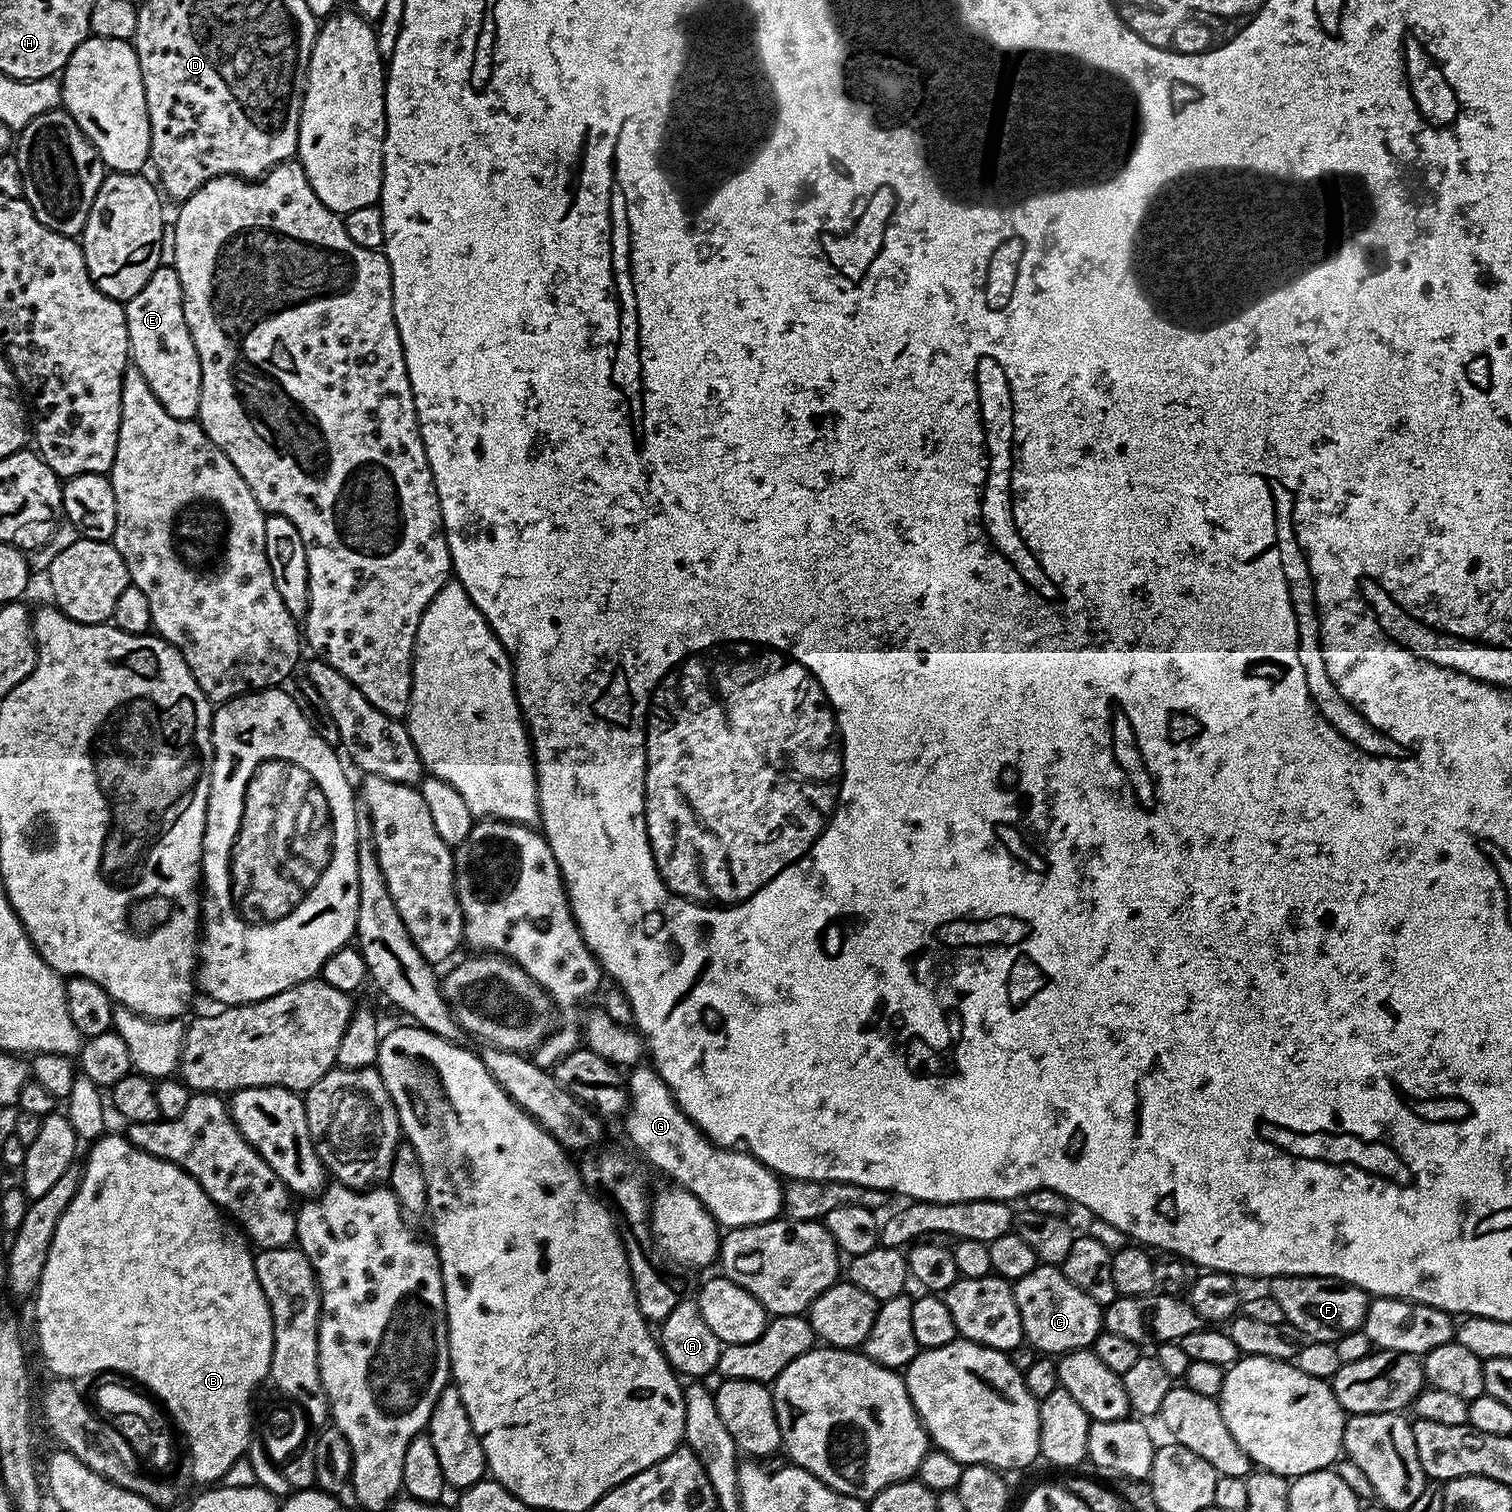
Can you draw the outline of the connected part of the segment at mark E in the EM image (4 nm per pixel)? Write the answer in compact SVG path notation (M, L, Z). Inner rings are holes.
M161 266L150 274L146 286L134 294L124 304L124 313L128 323L128 351L131 363L146 378L150 390L162 402L166 414L174 414L179 420L196 420L200 411L200 387L202 386L202 374L198 362L198 350L194 350L194 342L190 330L186 326L184 317L184 303L182 302L182 282L178 282L178 274L175 267Z

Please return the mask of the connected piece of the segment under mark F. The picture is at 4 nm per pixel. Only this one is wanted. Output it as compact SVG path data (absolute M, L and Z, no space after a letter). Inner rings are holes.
M1274 1276L1267 1284L1267 1295L1282 1306L1285 1321L1298 1326L1309 1341L1335 1342L1346 1334L1363 1329L1370 1296L1358 1286L1336 1280L1333 1276Z

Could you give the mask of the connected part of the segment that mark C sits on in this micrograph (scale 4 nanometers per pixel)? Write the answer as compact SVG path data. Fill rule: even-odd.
M1040 1264L1026 1278L1012 1285L1018 1302L1018 1314L1022 1318L1022 1330L1027 1343L1040 1354L1063 1354L1091 1349L1096 1336L1102 1331L1101 1305L1082 1294L1059 1267Z

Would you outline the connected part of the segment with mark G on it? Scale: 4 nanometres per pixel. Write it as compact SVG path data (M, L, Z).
M636 1066L627 1073L628 1106L623 1113L624 1132L628 1140L657 1168L669 1176L671 1183L685 1188L709 1211L709 1214L725 1229L745 1228L751 1224L765 1224L767 1220L775 1220L781 1215L784 1206L784 1189L781 1177L770 1171L761 1160L757 1160L747 1150L722 1148L712 1143L703 1130L691 1120L678 1106L672 1097L672 1091L662 1082L655 1068Z

